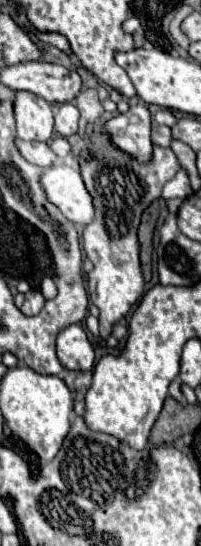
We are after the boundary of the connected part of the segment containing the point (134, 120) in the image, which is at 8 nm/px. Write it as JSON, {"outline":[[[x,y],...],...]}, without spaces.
{"outline":[[[131,105],[123,115],[107,121],[113,145],[131,153],[139,161],[151,159],[151,115],[143,105]]]}

